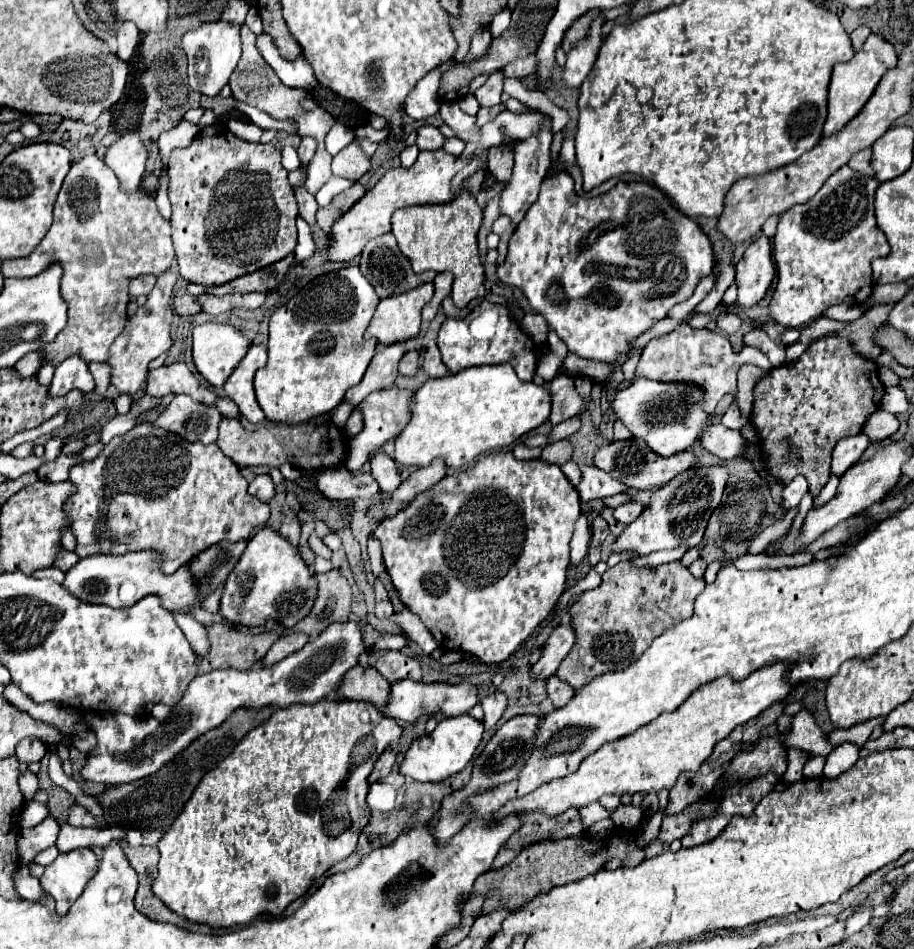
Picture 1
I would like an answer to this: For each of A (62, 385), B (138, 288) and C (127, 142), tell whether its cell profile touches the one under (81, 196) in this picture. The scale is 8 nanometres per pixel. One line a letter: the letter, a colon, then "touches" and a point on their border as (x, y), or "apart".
A: touches (71, 356)
B: touches (136, 277)
C: touches (118, 179)

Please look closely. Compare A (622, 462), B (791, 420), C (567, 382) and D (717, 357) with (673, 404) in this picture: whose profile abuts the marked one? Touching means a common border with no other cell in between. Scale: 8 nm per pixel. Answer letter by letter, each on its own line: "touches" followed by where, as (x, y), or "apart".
A: touches (655, 451)
B: apart
C: apart
D: touches (682, 383)

